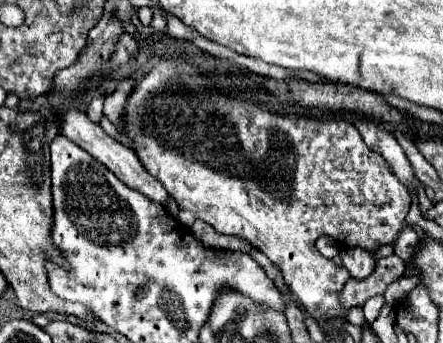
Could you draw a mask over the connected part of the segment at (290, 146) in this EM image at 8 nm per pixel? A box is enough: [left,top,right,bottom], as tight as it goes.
[126,61,412,321]

